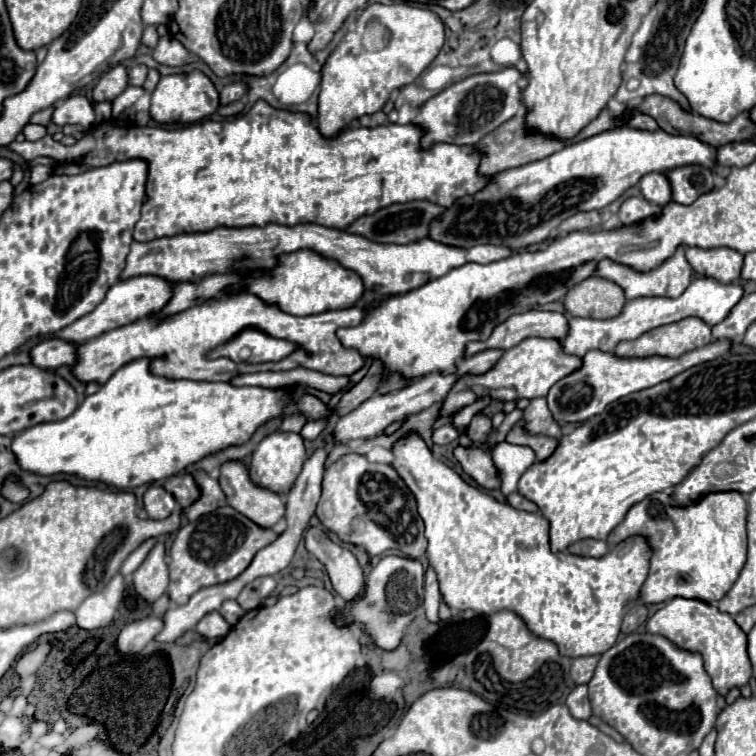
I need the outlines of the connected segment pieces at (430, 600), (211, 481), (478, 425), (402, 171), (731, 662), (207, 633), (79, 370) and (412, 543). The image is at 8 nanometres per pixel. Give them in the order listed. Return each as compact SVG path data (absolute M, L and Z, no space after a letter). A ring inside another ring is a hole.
M429 566L429 568L425 570L425 600L423 600L425 614L427 614L427 620L429 620L429 622L439 622L439 616L437 616L439 602L441 602L441 594L439 594L437 576L435 576L433 568Z
M197 470L193 474L201 494L199 498L185 510L185 516L187 520L195 520L197 516L203 516L211 510L217 510L217 506L225 506L225 494L219 486L219 482L215 478L211 478L205 470Z
M477 412L469 424L469 430L467 430L467 436L475 442L475 444L481 444L487 434L491 432L491 418L483 412Z
M257 100L253 104L253 108L245 114L241 114L239 118L233 118L233 120L225 120L225 122L215 122L215 120L203 120L203 122L197 122L197 124L191 124L191 126L185 126L185 128L177 128L177 130L165 130L165 128L151 128L151 126L127 126L127 128L119 128L111 122L107 124L101 124L101 126L95 126L91 128L89 132L85 132L85 136L81 140L77 140L73 146L65 146L57 140L53 140L53 136L45 136L37 142L29 142L29 140L23 140L23 142L17 142L13 140L7 148L21 154L25 160L33 160L33 158L39 158L39 156L51 156L53 160L57 160L59 164L85 164L85 166L107 166L107 164L113 164L113 162L119 162L119 160L131 160L131 158L143 158L149 162L149 180L147 180L147 202L143 204L143 210L141 210L141 218L139 222L135 224L135 234L133 238L137 242L151 242L151 240L157 240L157 238L163 238L163 236L179 236L179 234L197 234L197 232L211 232L219 226L229 226L229 228L243 228L243 226L265 226L269 222L275 222L275 224L283 224L283 226L295 226L295 224L305 224L305 222L313 222L313 224L321 224L321 226L327 226L327 228L337 228L337 230L345 230L349 228L357 218L361 216L369 216L369 214L375 214L377 210L381 208L387 208L391 204L405 204L405 202L413 202L413 200L429 200L429 202L435 202L439 206L453 206L453 202L457 198L463 198L463 196L469 196L469 194L475 194L479 190L483 190L489 182L491 182L491 176L481 176L479 174L479 164L481 164L481 158L483 158L483 152L479 150L479 146L457 146L457 144L433 144L431 148L421 148L421 136L423 136L423 128L421 126L415 126L415 124L381 124L377 128L353 128L353 126L347 126L345 130L341 130L335 138L325 138L317 126L313 126L313 120L309 114L303 114L303 112L289 112L289 110L277 110L273 106L269 106L267 102L263 100Z
M671 598L647 620L647 632L661 634L679 648L699 652L705 660L705 670L719 694L727 694L733 686L743 686L751 678L751 662L747 656L747 634L737 626L731 614L719 612L717 606L697 598Z
M209 612L207 616L203 616L199 620L195 630L205 638L225 638L227 632L231 630L231 626L227 624L227 620L219 612Z
M239 294L239 298L227 298L227 302L219 302L219 306L199 306L199 310L187 310L187 314L179 314L179 318L171 318L171 322L163 322L163 326L151 326L151 322L137 320L127 326L105 332L85 344L79 346L79 362L75 362L73 372L83 382L107 382L111 374L115 374L121 366L149 358L153 360L153 374L167 378L187 378L187 380L207 380L207 382L227 382L235 374L251 372L251 370L291 370L297 366L311 368L331 376L351 376L359 368L365 366L365 356L361 356L355 348L345 348L337 338L337 328L341 326L357 326L367 316L367 308L345 308L345 310L329 310L311 316L291 316L275 304L263 302L255 294ZM243 326L259 326L259 330L267 330L267 334L275 338L287 338L291 342L299 342L303 346L303 354L291 354L283 362L271 362L271 366L235 366L235 362L227 362L227 358L209 360L203 358L203 350L211 350L211 346L219 346L223 338L231 338L235 330L243 330Z
M345 454L325 470L317 518L343 542L363 546L369 556L381 556L393 550L407 558L421 558L427 550L423 520L415 510L415 498L411 498L399 474L395 474L389 464L369 462L359 454Z

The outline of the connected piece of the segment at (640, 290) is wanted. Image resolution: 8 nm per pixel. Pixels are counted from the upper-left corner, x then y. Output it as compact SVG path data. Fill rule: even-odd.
M679 246L671 258L667 258L661 266L657 266L649 272L639 272L631 266L617 264L609 258L603 258L601 262L597 262L593 274L607 278L607 280L615 282L617 286L621 286L623 292L625 292L625 298L631 300L631 298L641 298L641 296L647 296L647 294L667 294L667 296L675 298L675 294L679 294L679 290L683 290L683 286L687 286L687 282L691 282L691 272L693 270L691 270L689 262L685 260L685 250L683 250L683 246Z

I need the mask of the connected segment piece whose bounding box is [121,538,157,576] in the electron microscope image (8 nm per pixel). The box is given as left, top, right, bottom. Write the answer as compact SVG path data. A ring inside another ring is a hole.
M149 538L149 540L147 540L147 542L143 542L137 550L133 550L133 552L127 556L127 560L123 562L123 566L121 566L121 574L123 574L123 576L133 574L133 572L139 568L139 564L143 562L143 558L149 554L149 550L151 550L151 546L153 546L155 542L157 542L157 540Z

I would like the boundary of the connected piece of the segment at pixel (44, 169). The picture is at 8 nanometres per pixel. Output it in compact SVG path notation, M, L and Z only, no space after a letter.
M36 165L31 169L30 184L37 185L46 180L52 173L52 169L45 165Z

